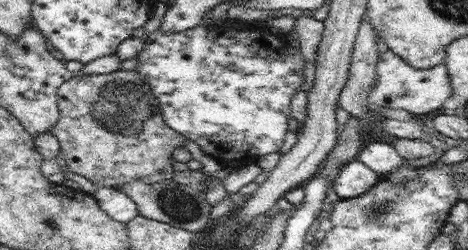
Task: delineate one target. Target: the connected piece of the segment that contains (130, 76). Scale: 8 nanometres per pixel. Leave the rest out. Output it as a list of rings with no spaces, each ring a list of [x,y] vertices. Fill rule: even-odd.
[[[117,69],[99,74],[75,74],[57,89],[57,104],[61,113],[50,133],[57,137],[60,154],[69,171],[92,181],[97,187],[121,187],[135,179],[147,184],[171,181],[173,177],[173,151],[184,147],[188,138],[174,131],[162,119],[158,100],[146,81],[135,70]]]

